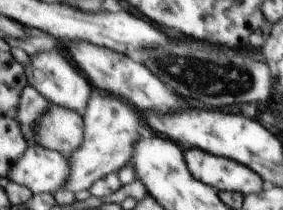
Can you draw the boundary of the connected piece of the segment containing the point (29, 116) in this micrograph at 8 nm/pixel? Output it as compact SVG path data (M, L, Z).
M27 84L22 89L17 106L16 120L27 144L34 144L33 126L48 105L50 103L45 98L42 98L35 88Z

